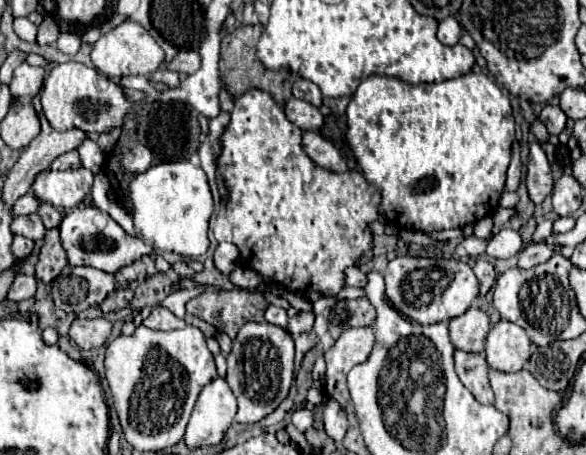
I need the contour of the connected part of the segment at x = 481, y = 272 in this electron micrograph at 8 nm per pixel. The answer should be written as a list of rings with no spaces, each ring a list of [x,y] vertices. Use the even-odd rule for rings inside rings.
[[[479,259],[479,261],[475,263],[473,271],[475,271],[477,279],[481,281],[481,297],[483,297],[483,295],[491,289],[491,285],[495,283],[495,271],[493,271],[493,265],[491,265],[489,261],[485,261],[485,259]]]

